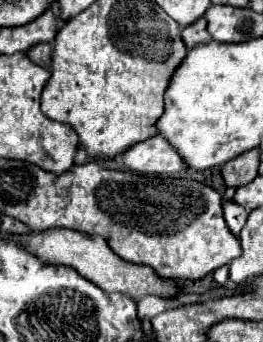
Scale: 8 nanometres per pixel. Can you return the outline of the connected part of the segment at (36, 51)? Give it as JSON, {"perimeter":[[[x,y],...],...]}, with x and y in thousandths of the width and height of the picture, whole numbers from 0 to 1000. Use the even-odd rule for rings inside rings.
{"perimeter":[[[144,126],[144,132],[122,132],[114,149],[106,149],[106,167],[152,190],[152,196],[190,196],[198,184],[198,126]]]}

